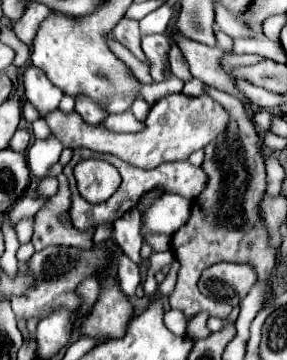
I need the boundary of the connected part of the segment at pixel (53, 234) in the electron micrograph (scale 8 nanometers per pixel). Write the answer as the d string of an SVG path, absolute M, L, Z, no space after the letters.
M63 173L58 175L58 192L48 199L48 203L34 217L34 235L32 243L36 251L42 251L50 245L60 247L76 247L76 249L92 249L92 233L94 231L78 231L74 227L64 227L58 221L58 215L68 211L71 205L71 192Z

